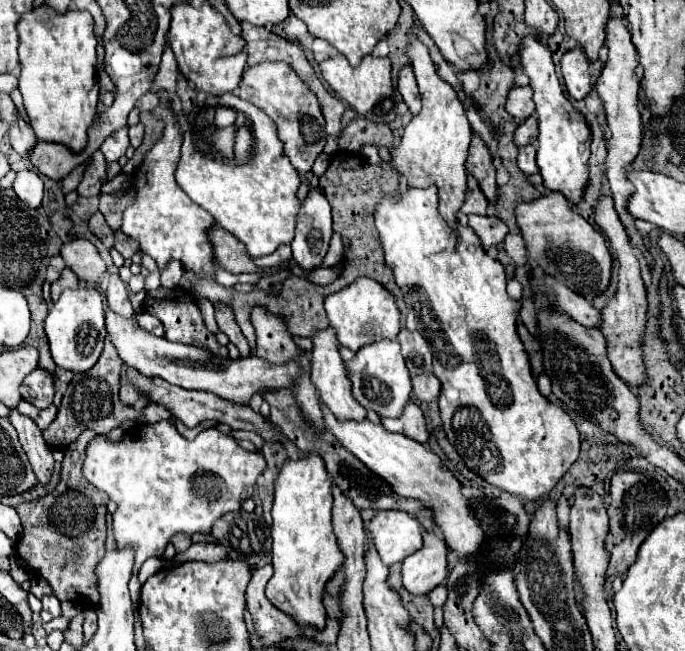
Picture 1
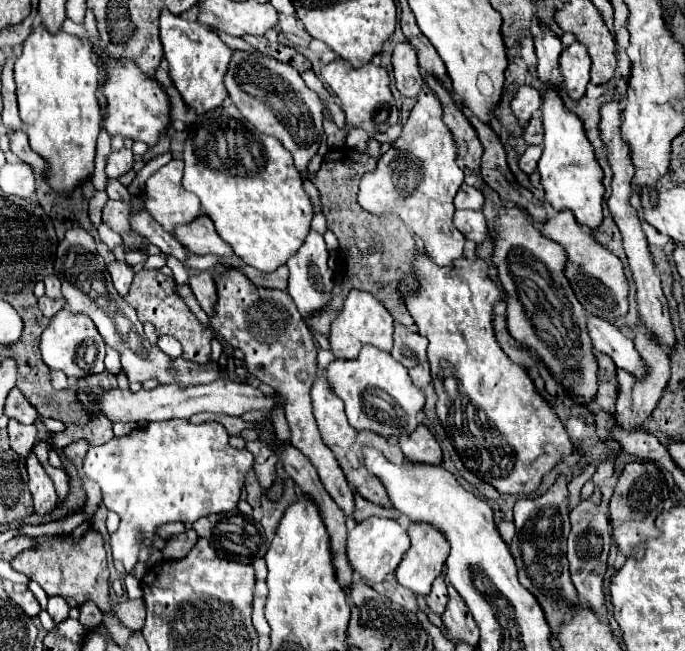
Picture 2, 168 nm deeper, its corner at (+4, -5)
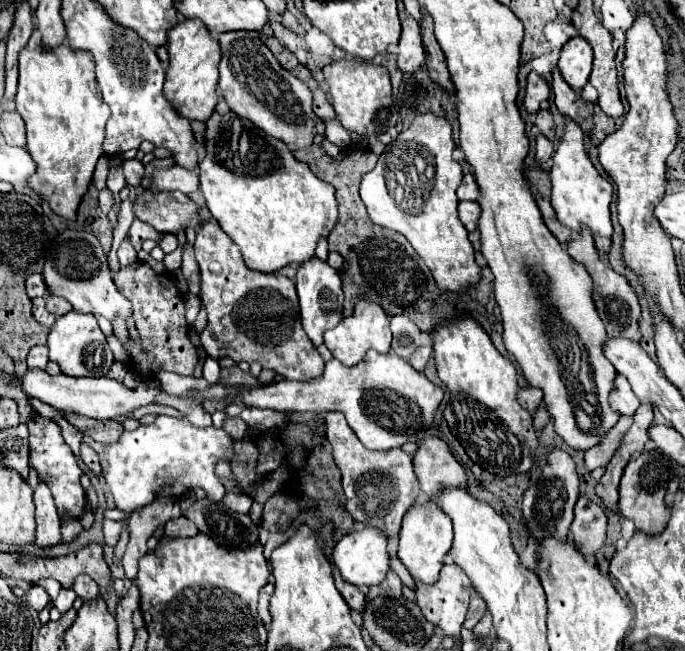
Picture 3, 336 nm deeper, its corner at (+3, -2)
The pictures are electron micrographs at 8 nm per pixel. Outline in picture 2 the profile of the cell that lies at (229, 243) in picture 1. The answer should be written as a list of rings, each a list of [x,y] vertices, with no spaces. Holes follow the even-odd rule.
[[[201,213],[197,219],[193,219],[193,223],[177,227],[177,231],[173,231],[171,235],[183,247],[187,247],[191,253],[197,253],[197,255],[207,255],[207,253],[221,255],[221,257],[233,255],[231,247],[219,237],[213,221],[205,213]]]

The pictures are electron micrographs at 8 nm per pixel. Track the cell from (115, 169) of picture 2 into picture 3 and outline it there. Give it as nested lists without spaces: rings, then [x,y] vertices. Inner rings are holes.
[[[126,160],[122,164],[122,172],[124,172],[124,178],[126,178],[126,184],[130,186],[138,186],[142,176],[144,176],[144,166],[138,162],[138,160]]]

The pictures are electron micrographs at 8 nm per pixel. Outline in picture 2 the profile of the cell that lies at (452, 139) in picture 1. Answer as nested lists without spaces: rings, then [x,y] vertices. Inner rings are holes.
[[[423,87],[417,105],[411,109],[401,137],[377,161],[375,171],[365,173],[359,185],[359,203],[373,215],[395,213],[425,245],[427,255],[437,265],[451,265],[463,257],[465,237],[453,225],[453,197],[463,183],[463,171],[455,163],[457,145],[451,131],[443,123],[439,99]]]

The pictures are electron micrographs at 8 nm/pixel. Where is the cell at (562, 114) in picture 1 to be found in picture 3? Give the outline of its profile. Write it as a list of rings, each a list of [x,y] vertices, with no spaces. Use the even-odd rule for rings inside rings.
[[[564,118],[564,132],[560,144],[552,156],[550,168],[550,182],[552,182],[552,208],[556,210],[558,220],[578,230],[582,224],[592,230],[596,248],[600,252],[608,252],[612,244],[612,222],[610,222],[610,200],[612,200],[612,184],[600,176],[586,154],[584,146],[584,132],[578,124]]]

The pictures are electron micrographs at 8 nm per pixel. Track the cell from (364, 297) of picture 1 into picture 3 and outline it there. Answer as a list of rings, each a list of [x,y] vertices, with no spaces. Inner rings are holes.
[[[358,300],[358,304],[354,306],[354,314],[348,318],[342,318],[342,322],[336,328],[332,328],[330,332],[324,334],[324,344],[334,354],[336,360],[340,360],[346,366],[354,366],[364,358],[366,350],[370,350],[370,348],[374,348],[376,352],[382,352],[382,354],[390,350],[392,334],[390,334],[388,324],[390,324],[390,320],[378,304],[372,304],[368,300]]]

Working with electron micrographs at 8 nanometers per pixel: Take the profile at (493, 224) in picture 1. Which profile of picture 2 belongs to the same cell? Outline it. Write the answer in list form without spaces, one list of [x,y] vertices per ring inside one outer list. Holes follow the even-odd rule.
[[[455,211],[453,223],[467,239],[471,239],[475,243],[481,243],[483,239],[489,237],[487,221],[481,211]]]

